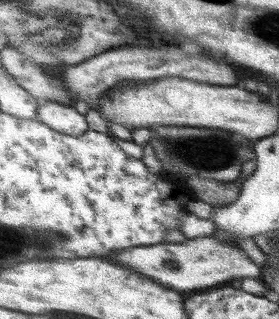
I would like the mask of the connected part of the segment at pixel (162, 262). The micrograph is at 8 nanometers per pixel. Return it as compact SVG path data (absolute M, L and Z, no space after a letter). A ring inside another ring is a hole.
M211 236L187 239L183 243L169 243L165 245L148 245L121 249L111 253L107 259L113 264L141 273L145 277L155 279L160 285L165 285L177 291L193 291L205 289L213 285L221 285L231 280L242 280L245 277L260 277L260 267L236 247L220 243Z

